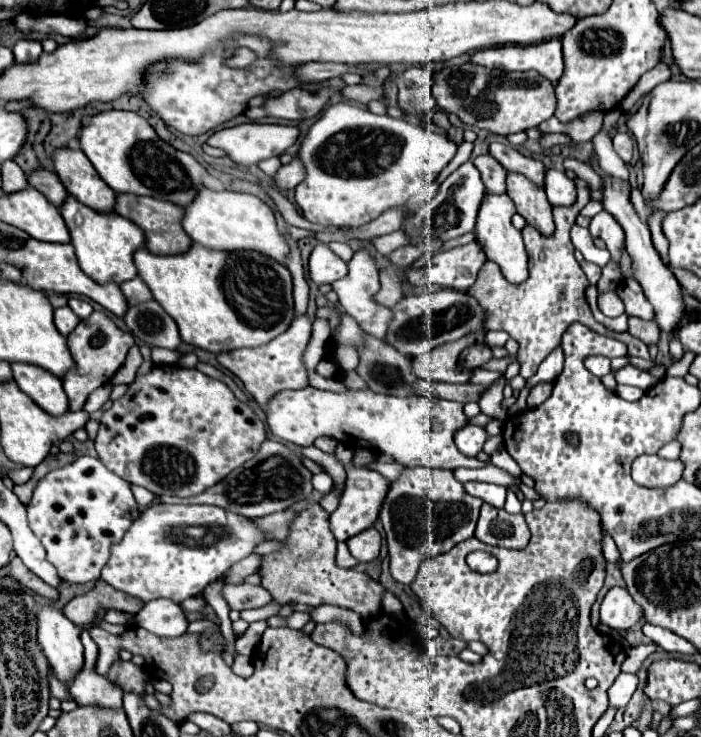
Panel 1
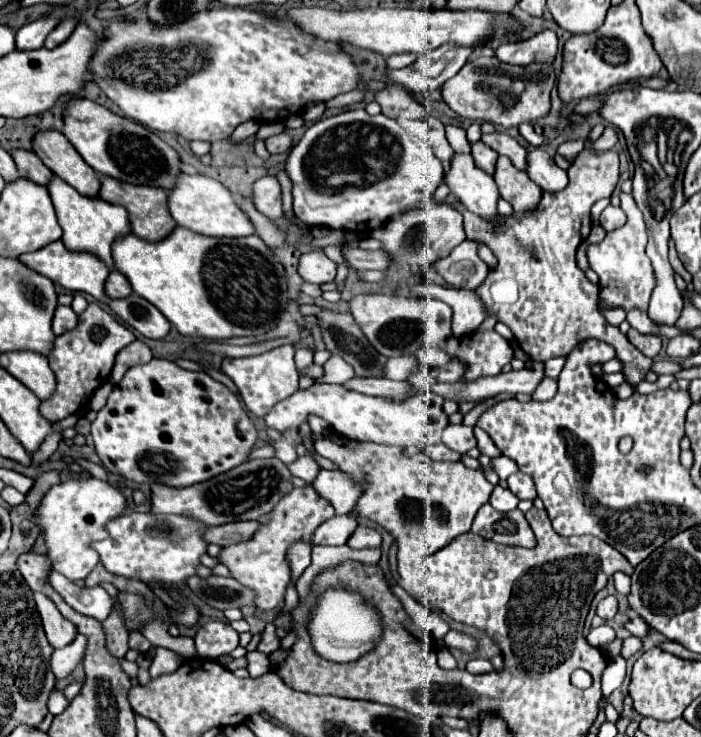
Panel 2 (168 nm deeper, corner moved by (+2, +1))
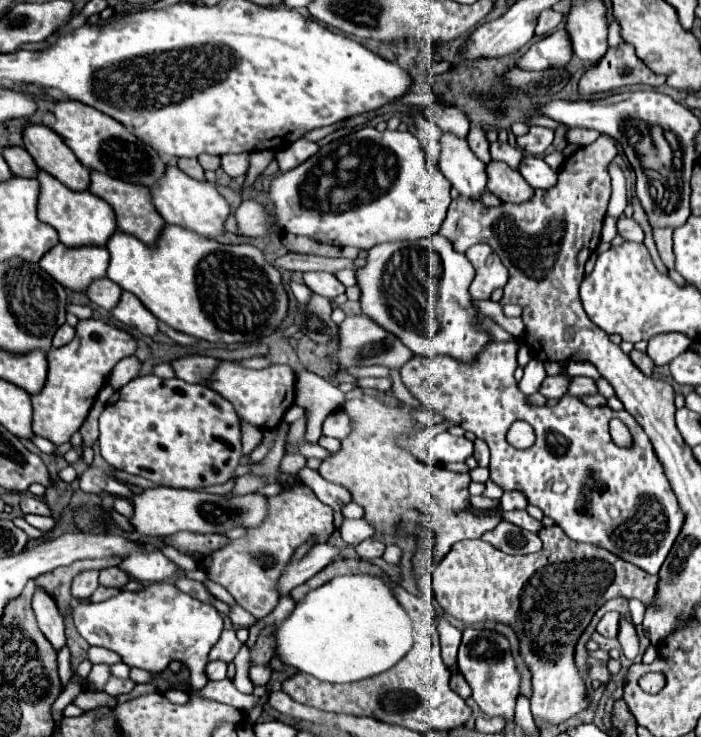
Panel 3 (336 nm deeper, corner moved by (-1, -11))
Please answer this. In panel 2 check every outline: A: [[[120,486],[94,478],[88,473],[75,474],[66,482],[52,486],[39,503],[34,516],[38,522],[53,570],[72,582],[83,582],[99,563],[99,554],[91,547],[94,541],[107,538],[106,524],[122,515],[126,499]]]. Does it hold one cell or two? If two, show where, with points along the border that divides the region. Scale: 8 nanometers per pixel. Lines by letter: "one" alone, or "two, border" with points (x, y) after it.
A: one

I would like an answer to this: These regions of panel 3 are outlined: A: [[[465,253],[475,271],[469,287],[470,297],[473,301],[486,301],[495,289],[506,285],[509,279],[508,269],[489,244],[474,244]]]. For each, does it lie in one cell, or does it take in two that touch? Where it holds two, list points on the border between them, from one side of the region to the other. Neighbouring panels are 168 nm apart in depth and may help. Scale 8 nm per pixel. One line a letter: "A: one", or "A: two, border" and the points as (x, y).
A: one

